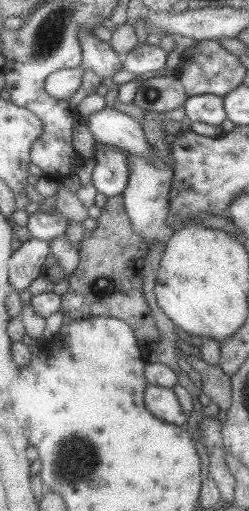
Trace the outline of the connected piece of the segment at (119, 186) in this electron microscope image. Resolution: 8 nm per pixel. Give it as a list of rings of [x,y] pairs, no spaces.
[[[95,143],[95,164],[91,173],[91,185],[98,194],[109,198],[123,193],[127,186],[128,166],[119,148]]]

